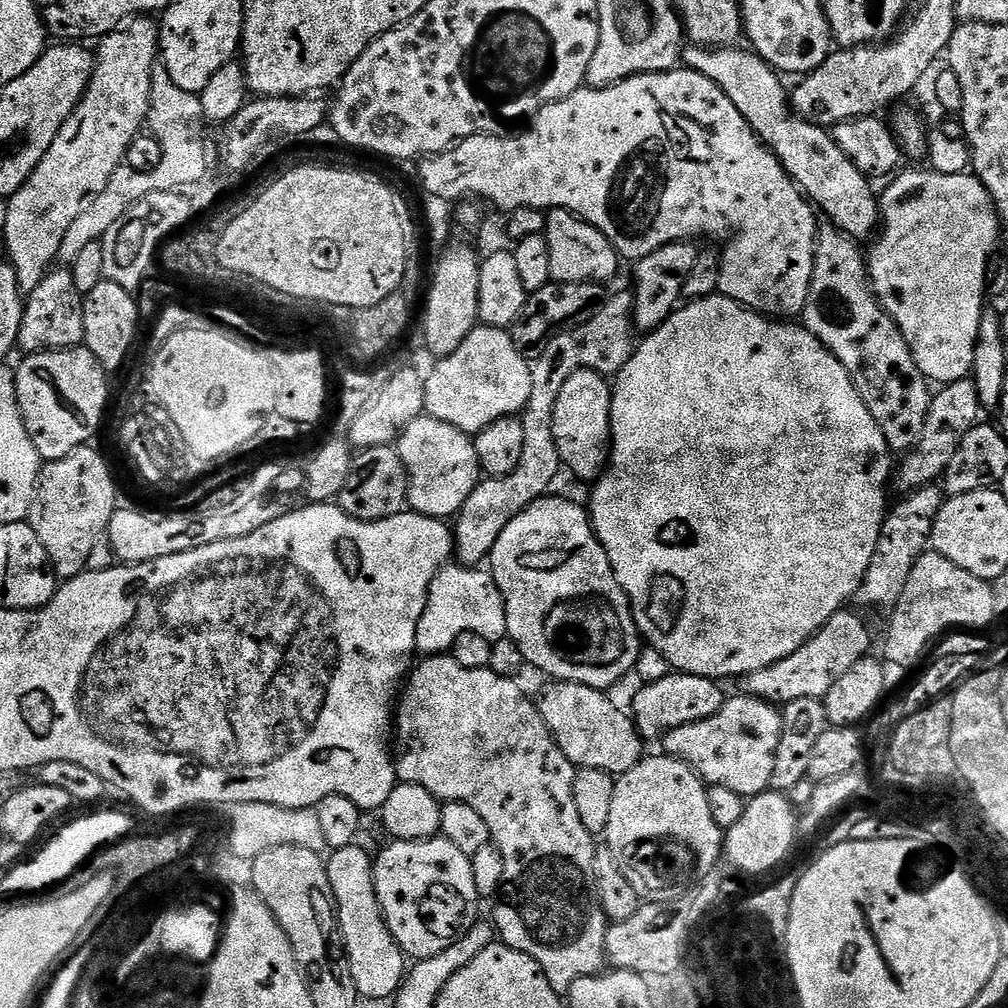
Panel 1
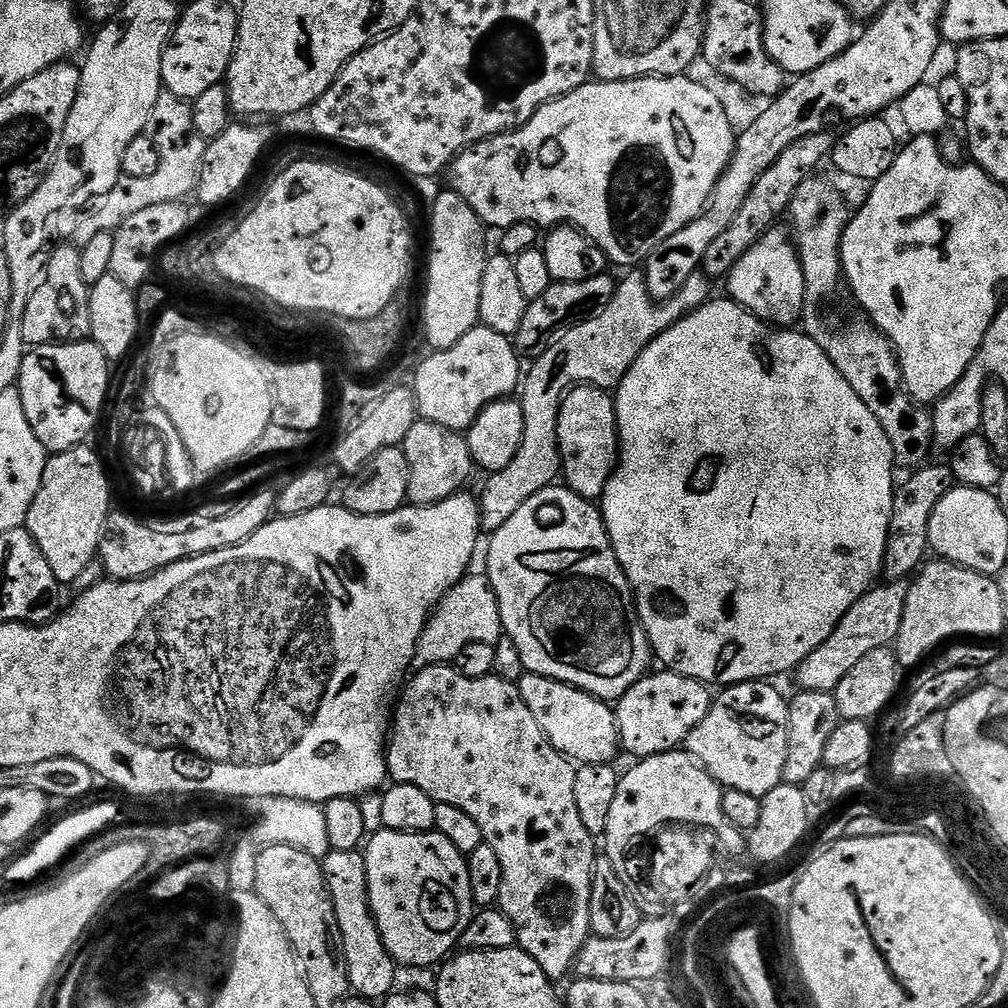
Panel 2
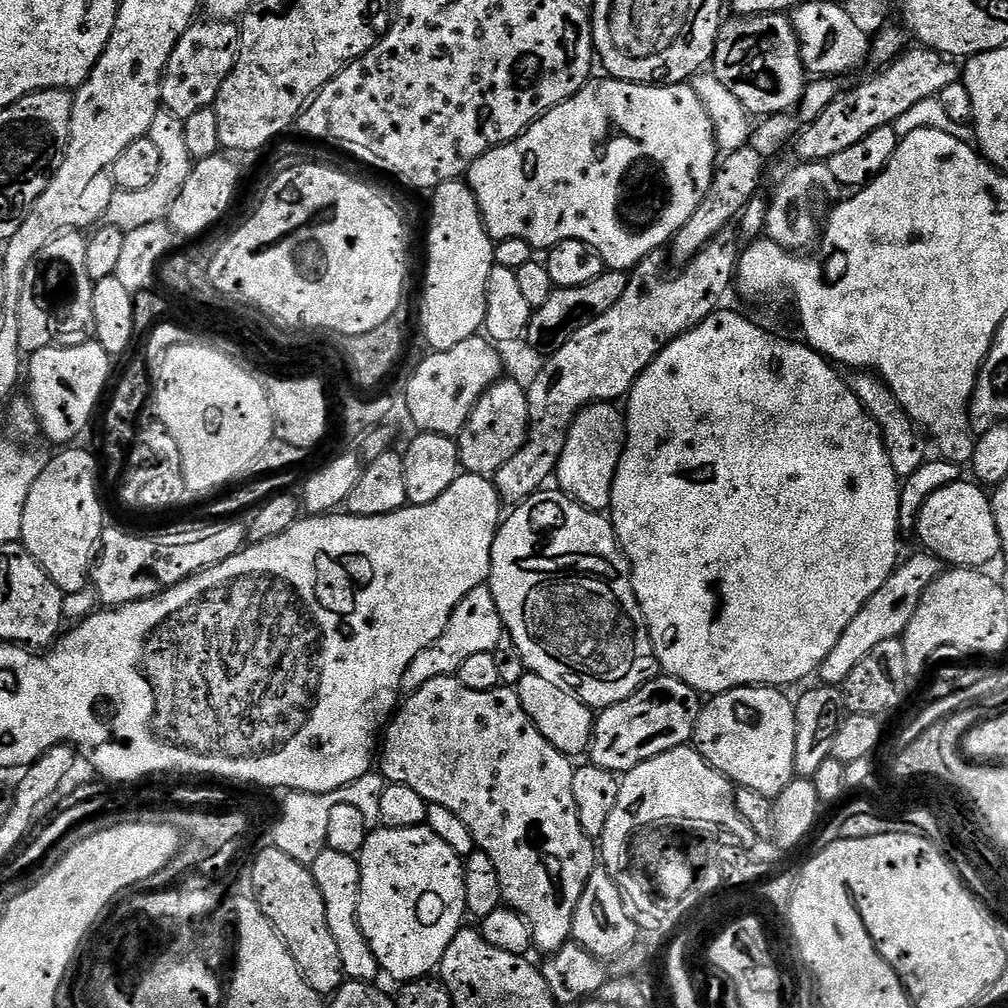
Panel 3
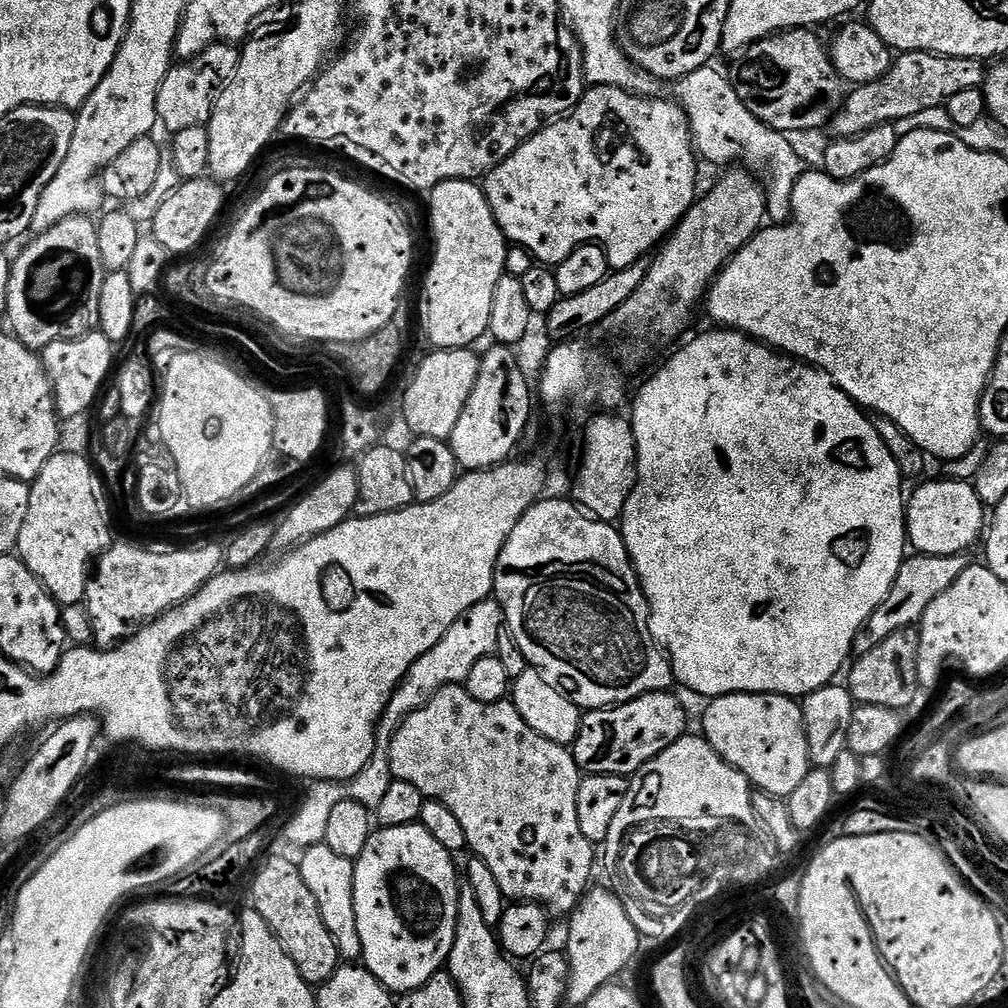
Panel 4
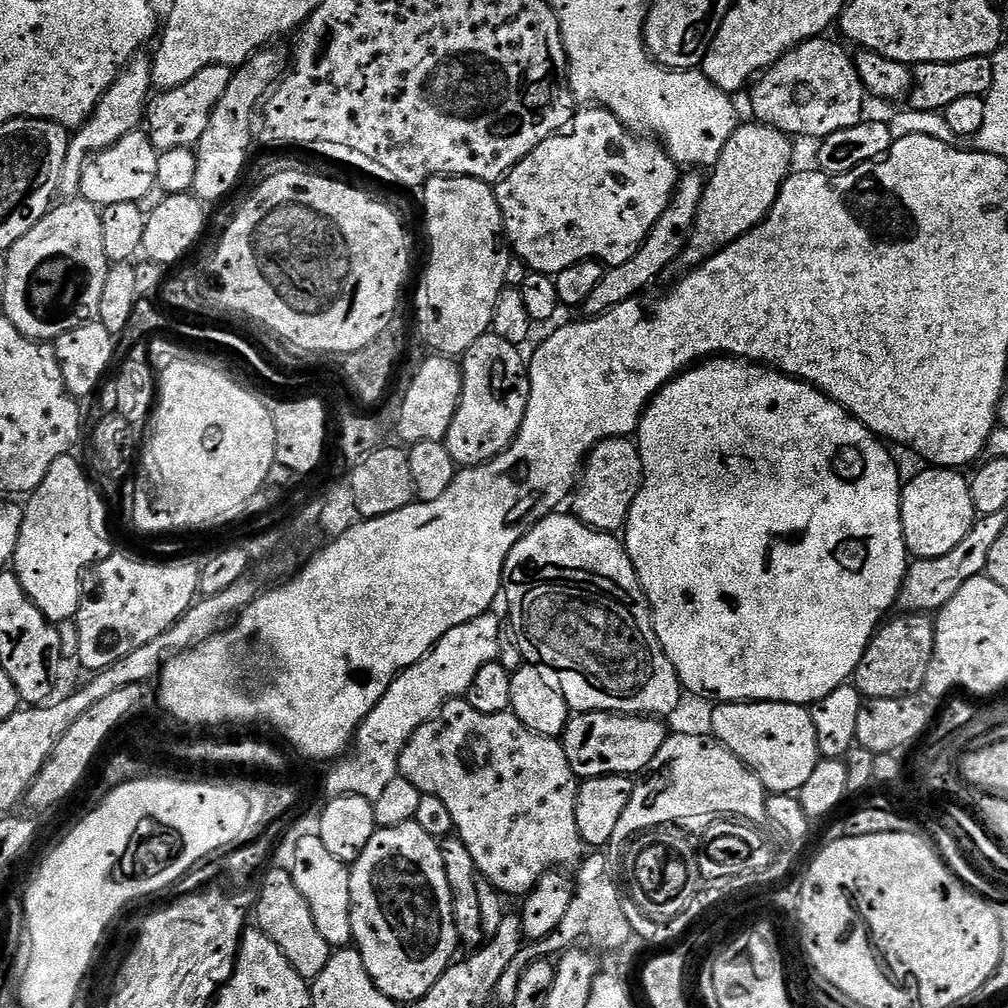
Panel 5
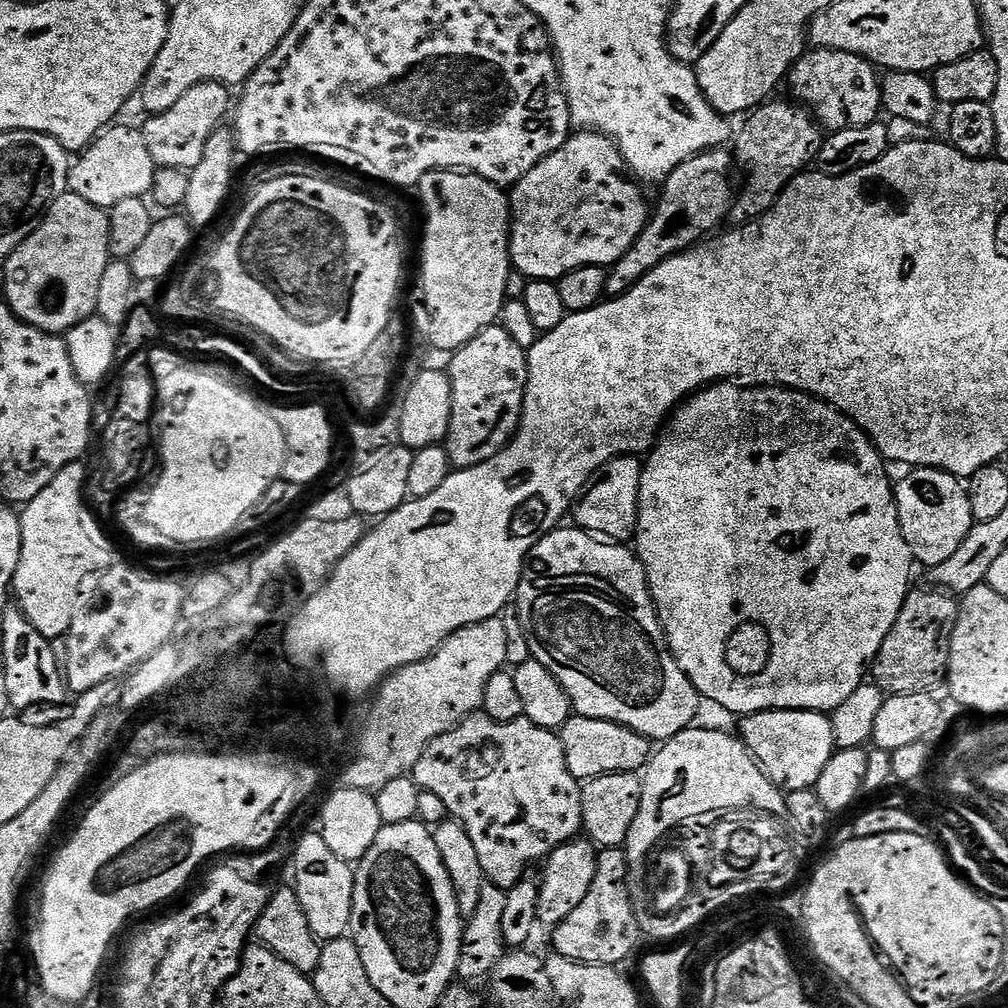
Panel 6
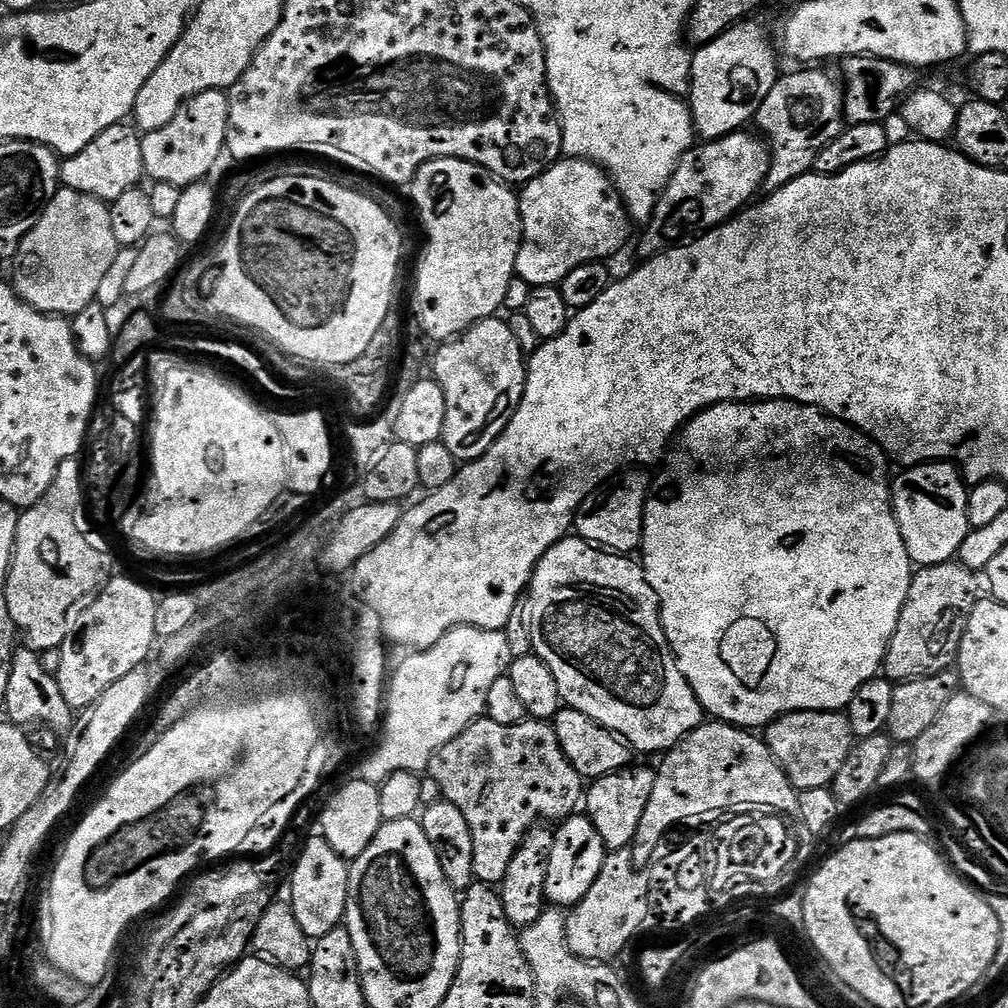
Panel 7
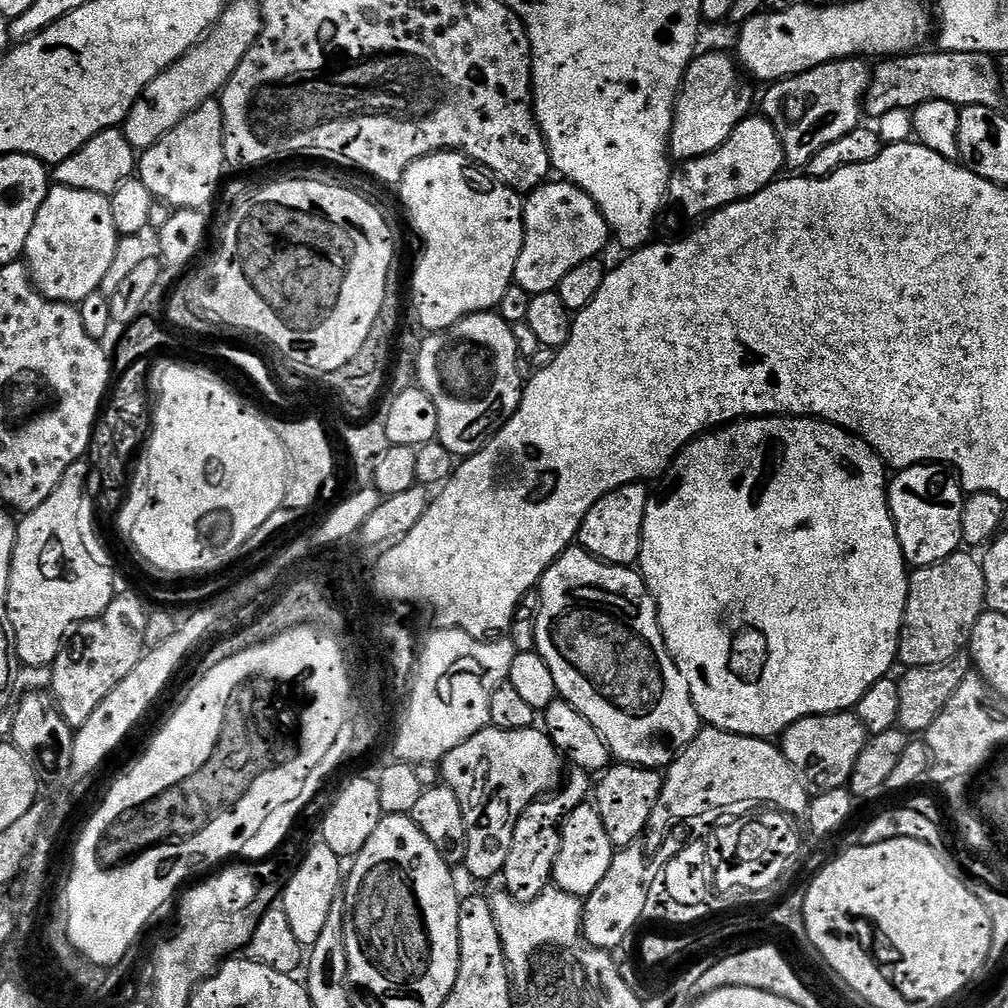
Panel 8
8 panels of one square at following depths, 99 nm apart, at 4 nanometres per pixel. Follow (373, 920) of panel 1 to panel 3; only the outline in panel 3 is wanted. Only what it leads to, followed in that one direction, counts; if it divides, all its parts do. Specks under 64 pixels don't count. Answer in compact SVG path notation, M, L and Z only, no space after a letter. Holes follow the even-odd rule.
M325 847L322 854L311 865L314 882L318 882L318 890L322 890L322 902L326 902L326 922L330 926L330 934L334 934L334 943L338 946L338 954L342 957L342 970L348 980L375 981L381 975L378 958L374 958L374 950L366 942L362 934L362 926L358 918L358 902L360 901L360 862L350 854L338 854L338 850Z

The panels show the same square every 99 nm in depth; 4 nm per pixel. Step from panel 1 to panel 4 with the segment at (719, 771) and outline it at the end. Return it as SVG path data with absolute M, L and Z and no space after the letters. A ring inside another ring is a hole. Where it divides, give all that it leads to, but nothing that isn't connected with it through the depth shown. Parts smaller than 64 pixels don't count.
M739 692L707 701L702 735L724 761L740 771L753 789L787 798L812 768L800 704L791 696Z

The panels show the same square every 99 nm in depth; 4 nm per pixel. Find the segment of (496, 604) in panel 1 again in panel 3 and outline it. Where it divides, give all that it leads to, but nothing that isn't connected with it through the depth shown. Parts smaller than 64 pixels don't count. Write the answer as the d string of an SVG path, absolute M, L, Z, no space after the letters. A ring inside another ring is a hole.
M481 586L470 590L470 594L466 594L462 602L458 602L446 630L442 630L438 639L426 650L422 650L422 654L418 654L414 662L410 662L404 675L403 691L408 694L417 692L422 686L426 686L426 682L430 682L430 678L455 674L462 666L462 662L466 662L474 654L495 652L498 638L502 638L505 631L491 588Z

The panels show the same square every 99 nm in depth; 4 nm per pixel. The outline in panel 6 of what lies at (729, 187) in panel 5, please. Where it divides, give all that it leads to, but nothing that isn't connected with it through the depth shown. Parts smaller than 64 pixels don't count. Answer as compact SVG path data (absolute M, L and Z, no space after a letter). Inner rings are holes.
M769 99L760 107L753 108L751 112L747 113L745 120L748 121L741 126L740 133L736 136L735 163L739 167L741 164L748 171L748 177L744 180L744 189L741 192L739 189L730 213L731 223L736 226L746 224L750 220L757 220L758 217L769 212L776 205L776 199L784 193L785 186L793 178L801 175L815 161L822 143L822 129L809 109L799 103L789 102L787 99L785 99L786 101L776 99Z

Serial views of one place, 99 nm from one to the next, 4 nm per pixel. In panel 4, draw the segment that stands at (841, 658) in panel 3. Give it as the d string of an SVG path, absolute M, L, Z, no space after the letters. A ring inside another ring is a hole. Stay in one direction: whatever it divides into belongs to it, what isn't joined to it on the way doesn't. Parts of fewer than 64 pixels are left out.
M964 554L959 556L909 555L898 570L898 578L890 594L884 599L882 606L878 606L874 614L870 614L870 618L864 623L860 633L856 635L856 641L852 647L853 653L856 656L866 654L874 650L878 642L886 642L886 638L890 638L894 630L919 625L922 614L926 614L926 606L930 606L930 602L934 602L934 598L938 598L942 590L950 590L950 586L958 582L958 574L962 574L962 570L966 570L969 563L969 557Z

